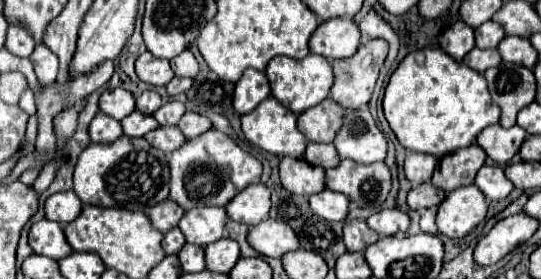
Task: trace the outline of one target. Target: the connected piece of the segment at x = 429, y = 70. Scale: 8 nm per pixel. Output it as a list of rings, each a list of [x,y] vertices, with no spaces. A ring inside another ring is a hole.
[[[423,48],[407,54],[401,60],[399,68],[393,72],[383,98],[385,118],[391,130],[395,132],[399,144],[405,150],[433,154],[437,158],[443,158],[445,154],[451,154],[459,148],[469,146],[485,126],[499,122],[499,108],[491,108],[491,106],[493,102],[487,90],[487,80],[479,72],[447,56],[441,48]]]

